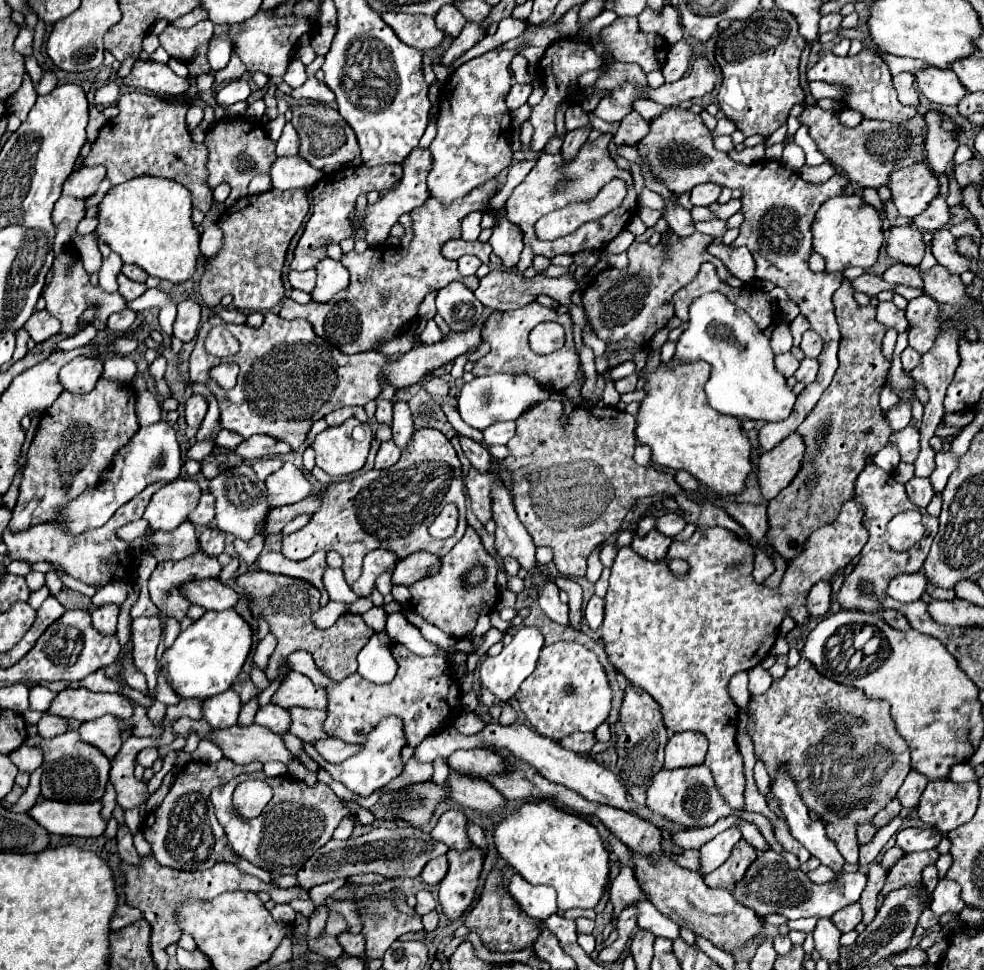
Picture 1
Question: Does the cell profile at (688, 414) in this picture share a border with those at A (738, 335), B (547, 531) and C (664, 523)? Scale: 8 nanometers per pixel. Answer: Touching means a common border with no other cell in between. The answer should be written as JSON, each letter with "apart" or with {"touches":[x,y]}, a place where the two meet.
{"A":{"touches":[704,387]},"B":{"touches":[633,430]},"C":"apart"}

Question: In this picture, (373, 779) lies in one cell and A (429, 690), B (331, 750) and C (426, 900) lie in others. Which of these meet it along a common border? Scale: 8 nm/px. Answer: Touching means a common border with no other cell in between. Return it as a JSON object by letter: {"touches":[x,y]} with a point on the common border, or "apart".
{"A":{"touches":[383,718]},"B":{"touches":[332,762]},"C":"apart"}

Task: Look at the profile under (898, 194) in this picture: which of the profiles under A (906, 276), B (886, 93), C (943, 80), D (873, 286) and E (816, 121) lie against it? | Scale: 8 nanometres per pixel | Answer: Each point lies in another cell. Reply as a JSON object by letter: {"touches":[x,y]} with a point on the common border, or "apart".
{"A":"apart","B":"apart","C":"apart","D":"apart","E":{"touches":[902,168]}}

